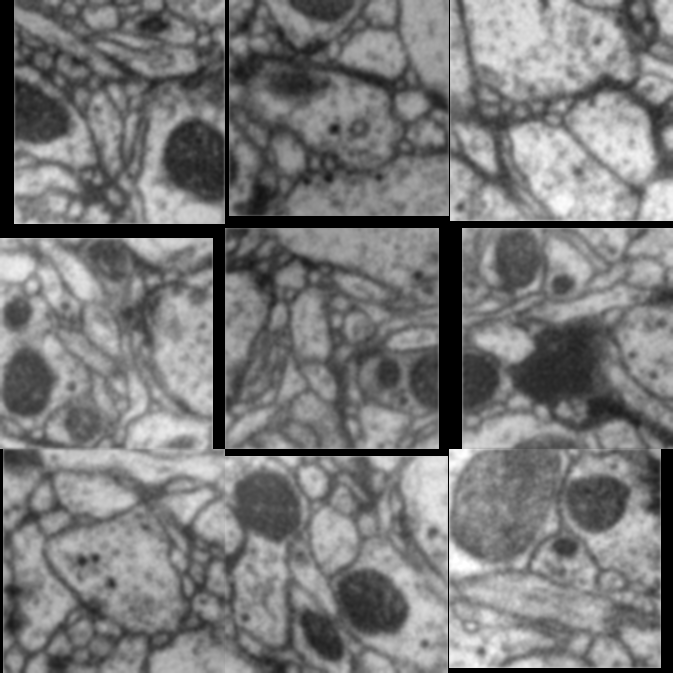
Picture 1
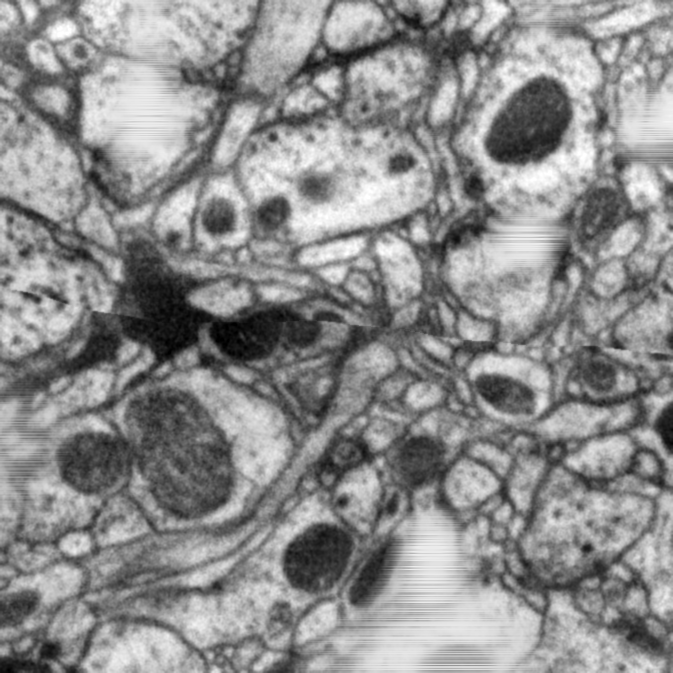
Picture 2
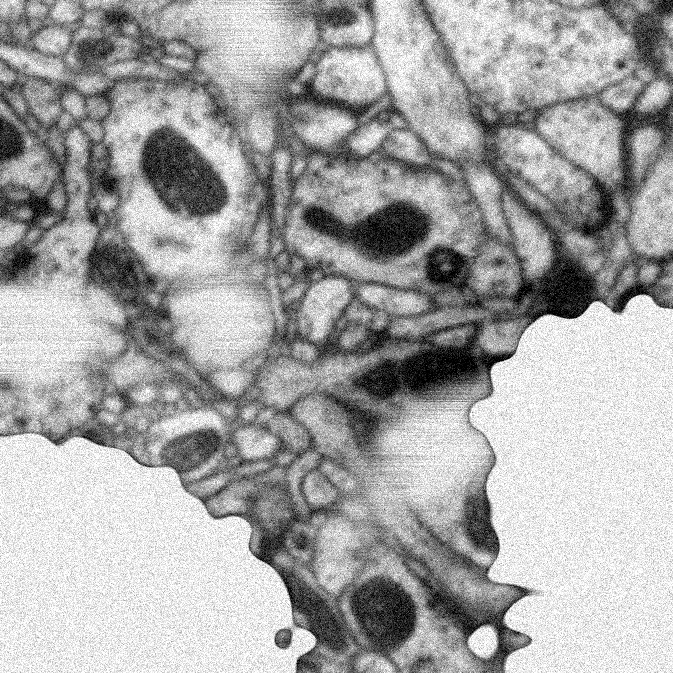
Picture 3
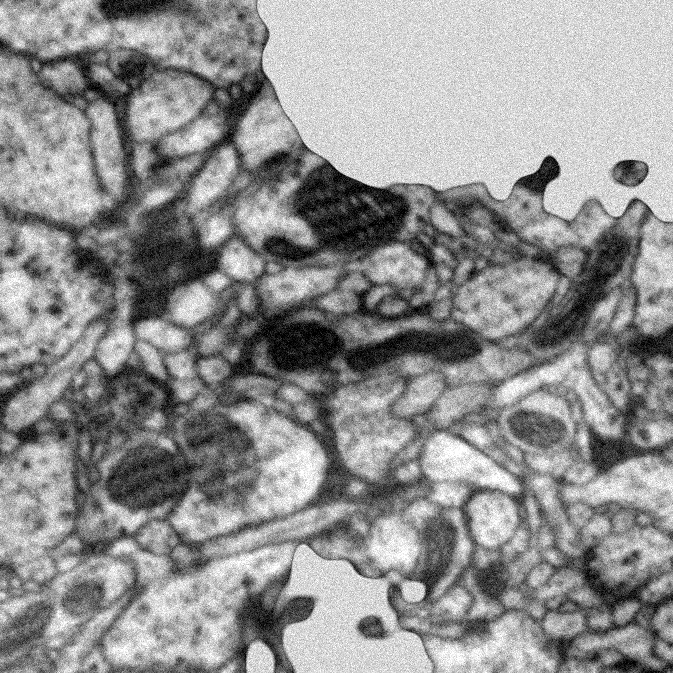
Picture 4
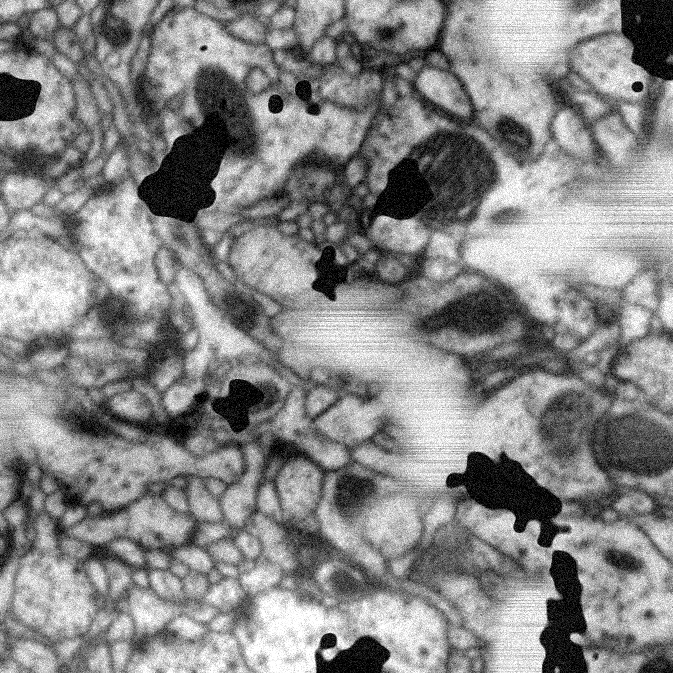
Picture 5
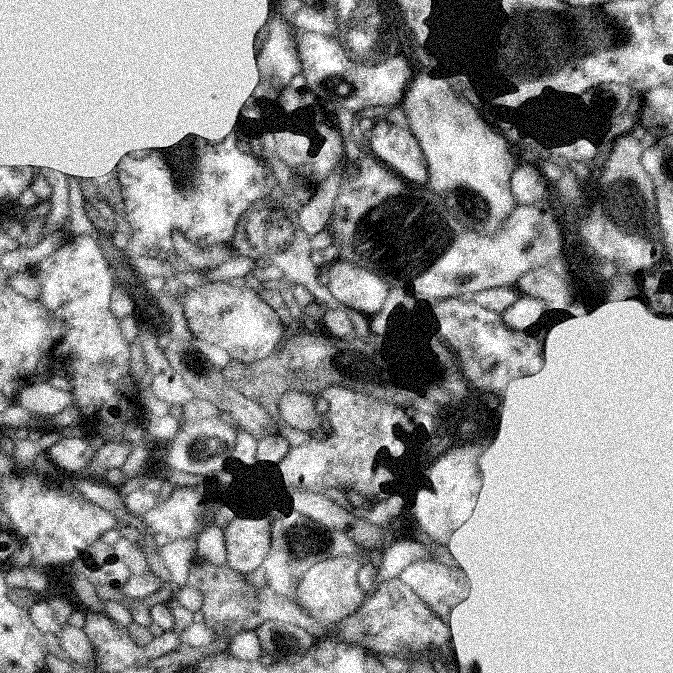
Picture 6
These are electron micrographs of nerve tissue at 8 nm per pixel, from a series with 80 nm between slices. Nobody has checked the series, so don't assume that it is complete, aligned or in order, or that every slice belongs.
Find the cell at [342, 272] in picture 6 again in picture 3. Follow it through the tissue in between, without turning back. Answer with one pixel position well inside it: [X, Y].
[325, 300]

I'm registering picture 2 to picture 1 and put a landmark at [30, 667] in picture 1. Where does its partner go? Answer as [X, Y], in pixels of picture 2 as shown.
[665, 628]

